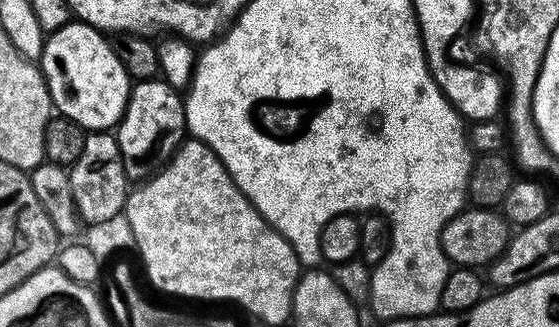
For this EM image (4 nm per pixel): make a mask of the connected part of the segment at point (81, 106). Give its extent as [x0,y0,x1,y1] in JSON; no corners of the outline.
[40,19,132,131]

